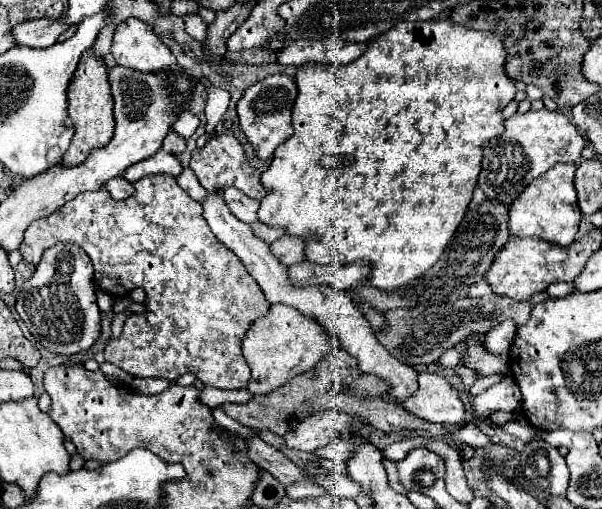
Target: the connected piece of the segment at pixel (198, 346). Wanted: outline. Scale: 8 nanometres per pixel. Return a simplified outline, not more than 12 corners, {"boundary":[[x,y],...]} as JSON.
{"boundary":[[173,177],[81,193],[19,251],[89,255],[95,291],[137,287],[105,361],[243,389],[259,285]]}

